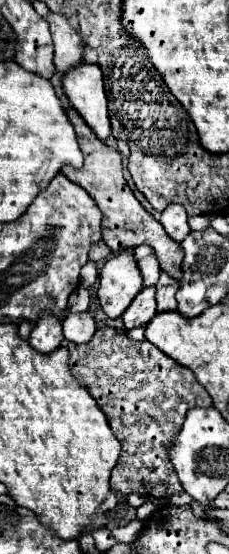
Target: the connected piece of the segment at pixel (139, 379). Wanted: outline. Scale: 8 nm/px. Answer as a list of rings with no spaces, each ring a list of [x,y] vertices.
[[[98,328],[98,332],[92,336],[90,342],[86,344],[68,344],[70,350],[70,368],[72,376],[80,386],[84,386],[102,412],[108,418],[108,424],[114,432],[114,436],[122,444],[122,452],[118,458],[118,464],[112,470],[112,480],[110,486],[116,494],[128,496],[128,494],[140,494],[144,498],[172,498],[174,494],[182,492],[182,484],[174,472],[174,466],[170,462],[170,446],[174,444],[180,426],[184,422],[184,416],[190,408],[194,406],[212,406],[212,400],[208,392],[196,382],[194,372],[190,368],[184,368],[170,356],[166,356],[162,350],[158,350],[154,344],[148,340],[136,342],[126,336],[124,330],[116,328]]]

